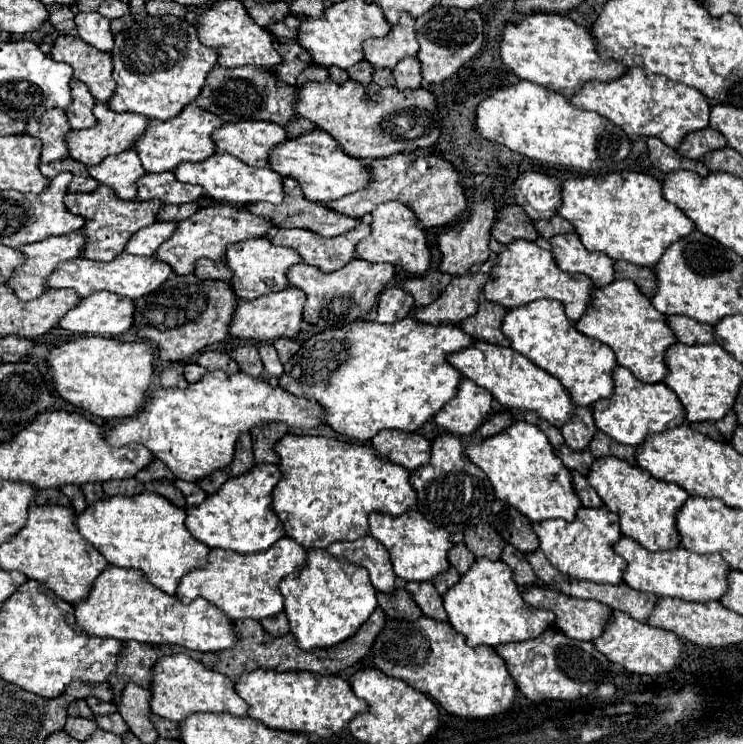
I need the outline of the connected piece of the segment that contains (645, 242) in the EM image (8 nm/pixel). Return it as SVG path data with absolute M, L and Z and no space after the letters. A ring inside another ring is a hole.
M616 171L616 173L602 175L602 177L584 177L584 179L564 181L562 183L562 207L558 209L558 213L564 219L572 221L584 247L588 247L590 251L602 251L616 261L624 259L628 263L642 265L642 267L654 267L672 243L696 231L696 225L692 223L692 219L684 215L684 211L680 211L676 205L664 199L662 183L658 179L654 179L652 175L634 173L634 171L628 171L628 173Z

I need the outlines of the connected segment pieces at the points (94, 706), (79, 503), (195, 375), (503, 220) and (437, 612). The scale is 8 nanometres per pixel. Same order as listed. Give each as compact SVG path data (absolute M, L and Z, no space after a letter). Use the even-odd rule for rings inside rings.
M88 697L86 703L88 703L88 707L92 709L94 715L109 715L117 711L117 706L114 702L96 701L96 699Z
M66 485L66 487L62 487L60 491L70 499L70 503L72 503L72 507L74 507L76 513L82 513L82 511L88 507L86 501L84 501L84 495L82 495L82 491L80 491L80 487L76 487L76 485Z
M196 363L184 367L184 375L186 375L186 379L188 379L190 383L198 383L198 381L204 377L204 373L206 373L206 369L200 367L200 365L196 365Z
M510 203L506 205L498 217L496 217L496 223L492 227L492 235L498 243L512 243L514 239L526 239L526 241L536 241L540 235L532 223L532 219L526 215L526 211L516 205L516 203Z
M430 581L426 583L406 583L404 589L414 597L414 601L418 603L418 607L422 609L422 613L426 617L432 617L436 621L446 621L446 611L442 607L442 597L438 595L438 591L434 589L434 585Z

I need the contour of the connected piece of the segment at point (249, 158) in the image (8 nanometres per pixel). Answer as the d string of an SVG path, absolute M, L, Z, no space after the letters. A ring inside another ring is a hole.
M270 121L224 123L214 133L218 151L238 157L252 167L268 167L274 147L288 141L286 129Z

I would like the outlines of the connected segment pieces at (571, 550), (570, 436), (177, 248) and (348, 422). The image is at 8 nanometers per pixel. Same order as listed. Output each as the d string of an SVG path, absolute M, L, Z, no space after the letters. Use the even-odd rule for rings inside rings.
M606 507L598 509L578 509L576 519L566 523L564 519L546 519L534 523L534 531L540 539L540 549L546 553L548 561L568 577L594 581L594 579L620 579L624 575L626 561L614 553L614 543L620 541L618 513Z
M578 407L576 417L562 427L562 435L568 443L568 447L574 451L586 451L596 435L596 431L598 431L598 427L594 423L590 407Z
M216 203L216 205L210 205L210 207L202 207L190 219L180 221L174 237L170 237L168 241L164 241L164 245L160 245L160 249L156 251L156 257L160 261L170 263L174 273L188 275L188 273L194 273L198 259L208 257L208 259L214 259L214 261L224 261L226 251L232 243L268 237L272 231L276 231L276 225L274 225L272 219L258 217L258 215L250 213L246 207L240 207L240 205Z
M404 317L396 323L376 323L376 321L352 321L344 327L326 329L312 335L298 353L284 365L284 375L278 379L284 389L298 397L316 399L326 407L326 423L338 433L344 433L356 441L368 441L382 429L418 431L426 421L430 421L450 399L456 397L458 385L464 375L446 363L446 357L466 349L474 339L462 331L460 325L442 321L438 325L420 323L414 317Z

